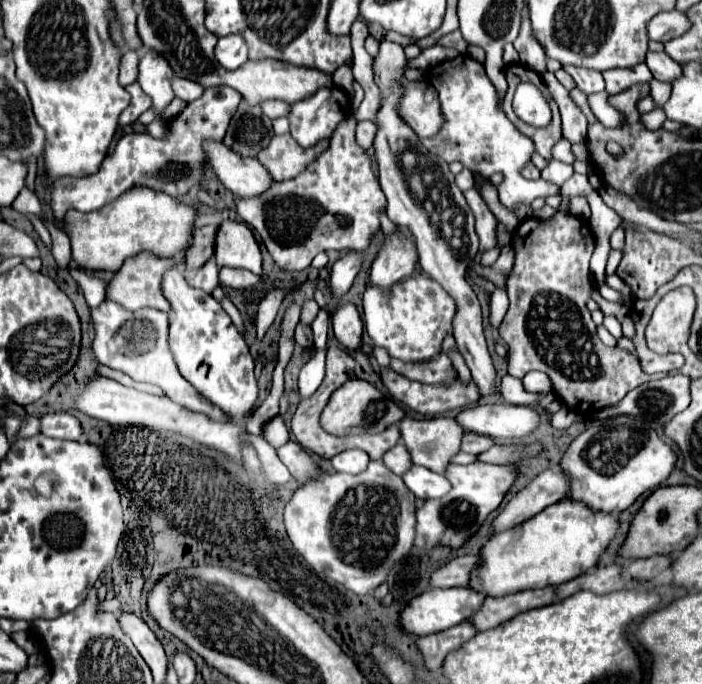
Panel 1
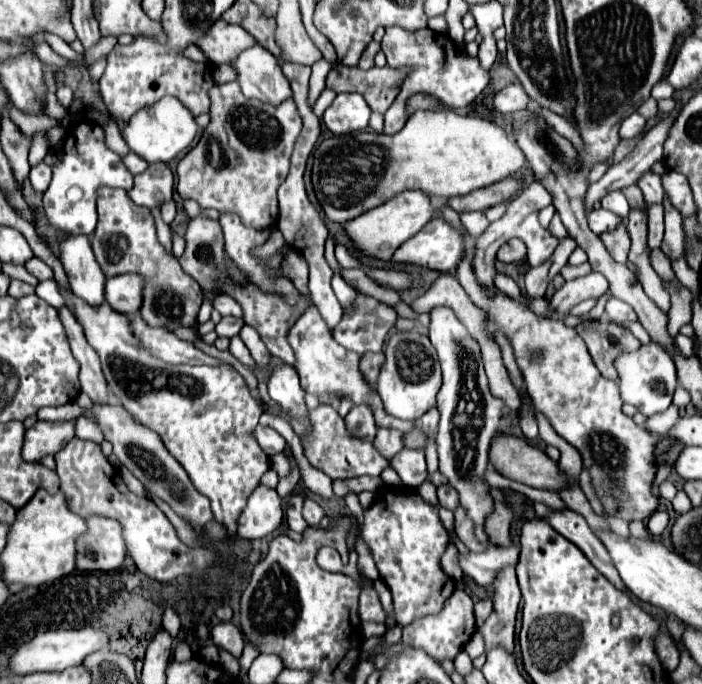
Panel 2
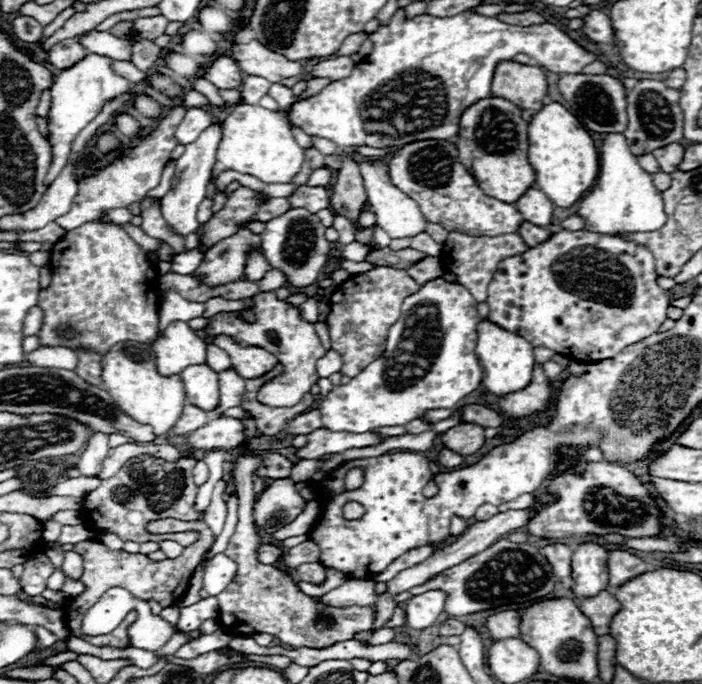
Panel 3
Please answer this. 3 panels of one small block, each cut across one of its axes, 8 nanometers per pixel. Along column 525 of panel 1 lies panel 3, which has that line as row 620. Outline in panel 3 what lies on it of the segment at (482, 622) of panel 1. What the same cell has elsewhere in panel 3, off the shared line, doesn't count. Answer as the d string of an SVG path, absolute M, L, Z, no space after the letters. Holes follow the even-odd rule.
M600 592L600 596L596 598L588 598L588 600L576 600L578 608L590 618L592 628L598 636L606 636L610 632L610 622L614 618L616 612L620 612L622 604L608 592Z

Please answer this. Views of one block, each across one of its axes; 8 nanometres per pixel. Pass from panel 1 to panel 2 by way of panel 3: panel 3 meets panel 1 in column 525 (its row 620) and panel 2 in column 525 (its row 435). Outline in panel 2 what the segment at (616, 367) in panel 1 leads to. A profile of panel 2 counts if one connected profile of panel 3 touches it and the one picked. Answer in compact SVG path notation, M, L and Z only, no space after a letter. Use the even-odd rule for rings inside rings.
M518 238L506 242L500 250L498 250L498 262L520 262L526 258L526 244Z

